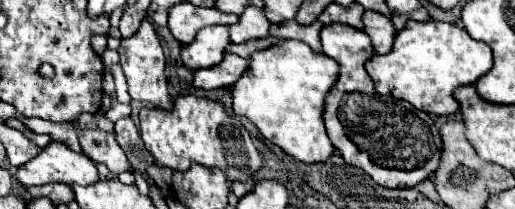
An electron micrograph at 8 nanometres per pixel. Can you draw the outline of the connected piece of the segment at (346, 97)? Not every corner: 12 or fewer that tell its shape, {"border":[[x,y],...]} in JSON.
{"border":[[321,30],[341,64],[323,112],[343,160],[379,186],[413,188],[439,168],[437,118],[379,96],[371,38]]}

